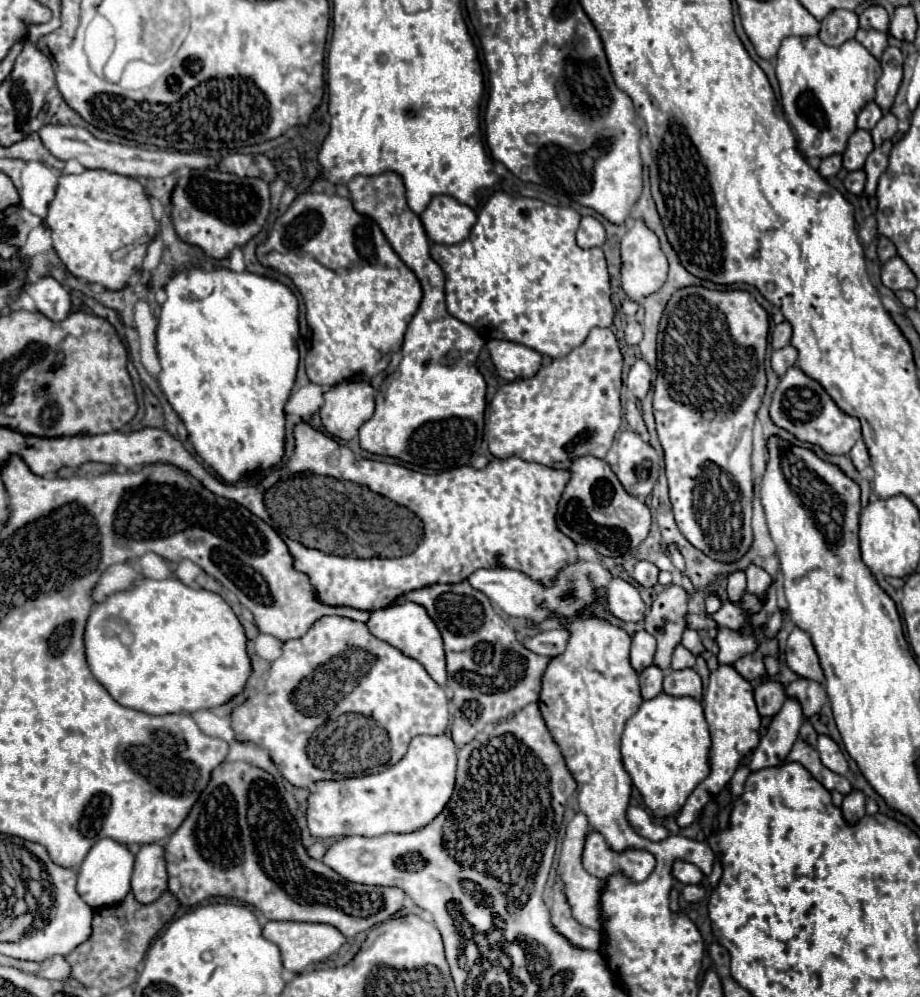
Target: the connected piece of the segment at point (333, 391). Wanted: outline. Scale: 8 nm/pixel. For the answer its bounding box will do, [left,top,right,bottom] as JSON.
[321,382,375,440]

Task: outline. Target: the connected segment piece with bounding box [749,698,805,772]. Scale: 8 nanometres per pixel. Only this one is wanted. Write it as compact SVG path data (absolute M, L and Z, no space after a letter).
M787 698L783 708L779 710L779 714L773 716L765 736L761 738L753 758L749 762L749 770L757 772L763 768L779 766L791 752L793 744L797 742L803 720L805 720L805 716L801 712L799 702L795 702L793 698Z

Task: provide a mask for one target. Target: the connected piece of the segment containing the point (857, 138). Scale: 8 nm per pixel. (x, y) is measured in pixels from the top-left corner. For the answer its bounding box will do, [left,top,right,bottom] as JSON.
[843,130,873,170]

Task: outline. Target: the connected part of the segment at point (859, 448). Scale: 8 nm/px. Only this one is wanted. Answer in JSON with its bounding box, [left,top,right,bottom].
[849,440,869,472]

